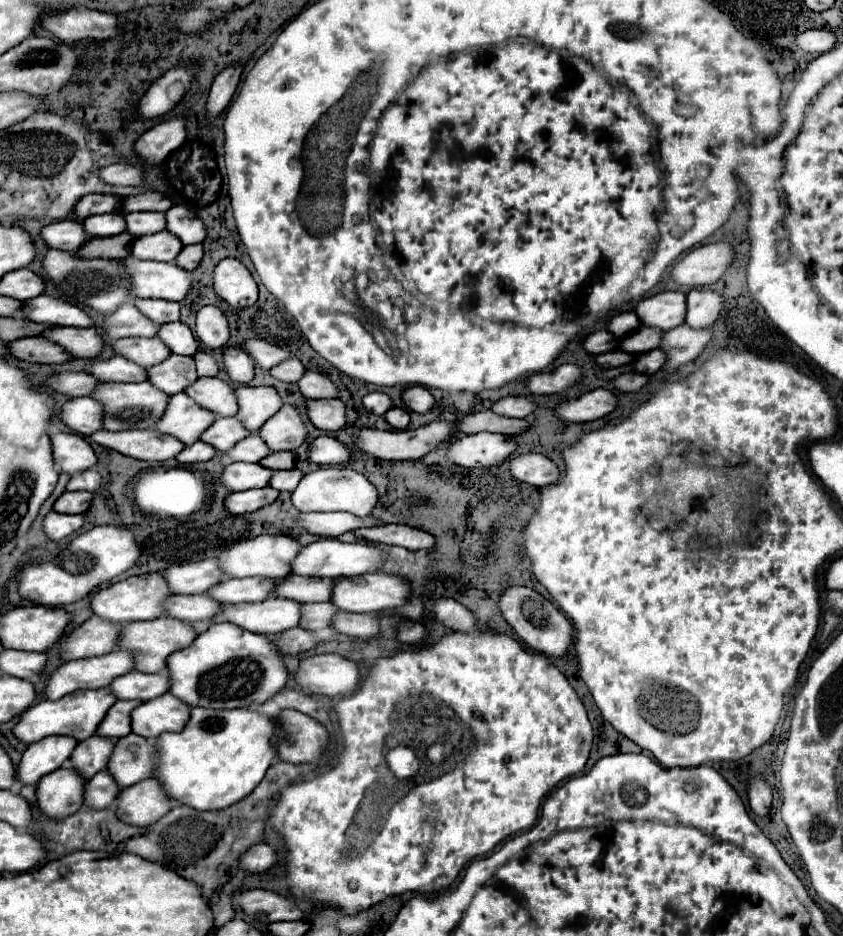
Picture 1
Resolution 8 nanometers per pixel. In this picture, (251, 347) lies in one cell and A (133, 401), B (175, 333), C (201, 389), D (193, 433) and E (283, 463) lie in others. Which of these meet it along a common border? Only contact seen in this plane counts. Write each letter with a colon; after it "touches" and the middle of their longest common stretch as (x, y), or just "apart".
A: apart
B: apart
C: apart
D: apart
E: apart

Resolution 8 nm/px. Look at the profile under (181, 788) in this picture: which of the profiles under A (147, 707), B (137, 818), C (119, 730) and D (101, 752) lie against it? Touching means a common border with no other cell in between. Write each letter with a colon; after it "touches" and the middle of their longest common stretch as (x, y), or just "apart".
A: touches (178, 730)
B: touches (164, 790)
C: apart
D: apart

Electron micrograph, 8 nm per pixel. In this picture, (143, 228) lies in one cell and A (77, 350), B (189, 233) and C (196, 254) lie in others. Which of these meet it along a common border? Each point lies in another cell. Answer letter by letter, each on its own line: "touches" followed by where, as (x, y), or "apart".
A: apart
B: touches (165, 220)
C: apart

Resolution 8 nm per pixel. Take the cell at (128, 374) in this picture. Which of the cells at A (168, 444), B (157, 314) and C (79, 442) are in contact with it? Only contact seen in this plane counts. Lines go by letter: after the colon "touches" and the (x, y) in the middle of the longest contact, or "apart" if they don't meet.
A: apart
B: apart
C: apart

